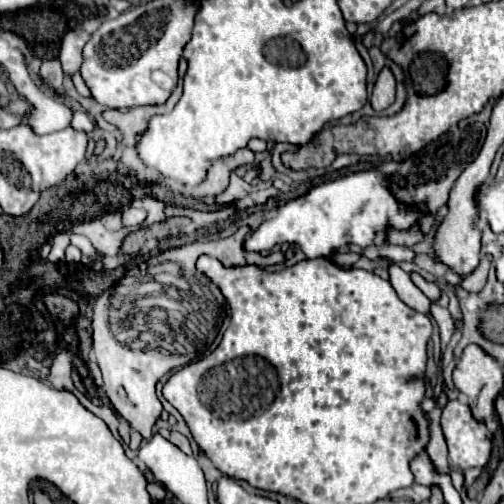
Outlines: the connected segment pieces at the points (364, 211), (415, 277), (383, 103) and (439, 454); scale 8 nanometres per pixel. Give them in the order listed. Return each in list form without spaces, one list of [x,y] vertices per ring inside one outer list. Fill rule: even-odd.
[[[360,171],[346,177],[326,181],[312,187],[306,195],[292,199],[290,203],[278,207],[276,215],[266,219],[246,241],[246,251],[270,251],[274,245],[296,243],[308,259],[330,257],[332,251],[354,243],[358,247],[368,247],[382,241],[382,231],[386,225],[396,229],[408,229],[412,223],[420,223],[426,233],[434,225],[434,215],[424,215],[424,207],[408,209],[402,207],[386,189],[388,175],[376,175],[376,171]]]
[[[412,273],[412,281],[424,295],[428,295],[430,301],[440,301],[440,287],[436,283],[426,283],[418,273]]]
[[[384,67],[378,75],[378,81],[374,85],[374,93],[370,103],[376,107],[388,107],[394,101],[394,93],[396,93],[396,81],[394,75],[388,67]]]
[[[442,391],[438,401],[436,401],[436,407],[428,413],[428,425],[430,425],[430,441],[426,445],[426,451],[432,459],[432,463],[436,465],[438,471],[444,471],[448,473],[450,467],[448,467],[448,449],[446,449],[446,441],[444,441],[444,435],[442,435],[442,427],[440,427],[440,415],[442,415],[442,409],[446,407],[448,403],[448,397],[446,393]]]

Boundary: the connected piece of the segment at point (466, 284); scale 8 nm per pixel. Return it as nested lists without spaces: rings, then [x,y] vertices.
[[[484,255],[482,261],[480,261],[480,265],[478,265],[478,269],[472,275],[468,275],[466,279],[462,279],[462,289],[474,291],[474,293],[482,291],[482,287],[486,285],[488,269],[490,269],[490,255]]]

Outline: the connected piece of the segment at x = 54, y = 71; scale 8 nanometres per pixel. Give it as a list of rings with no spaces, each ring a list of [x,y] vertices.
[[[46,59],[40,67],[40,75],[54,87],[60,87],[64,83],[64,71],[58,59]]]

